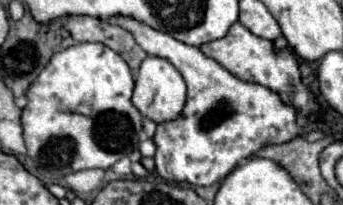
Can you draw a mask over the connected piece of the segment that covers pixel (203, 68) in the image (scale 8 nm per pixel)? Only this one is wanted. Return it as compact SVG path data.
M110 16L108 24L132 32L134 40L150 54L172 62L188 86L188 100L182 114L156 128L156 172L168 182L188 182L192 186L212 186L230 174L240 162L250 158L262 146L282 144L302 132L296 124L296 110L284 104L278 94L260 86L242 82L218 62L204 56L198 48L188 46L174 36L154 30L148 24L130 16Z

